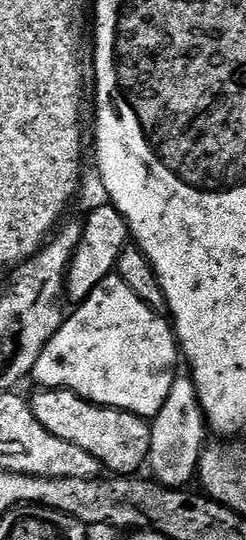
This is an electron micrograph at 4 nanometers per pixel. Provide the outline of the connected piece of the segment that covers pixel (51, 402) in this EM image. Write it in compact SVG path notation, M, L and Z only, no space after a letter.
M61 388L35 389L34 398L29 399L31 410L46 429L55 436L70 441L97 458L107 471L122 476L135 473L138 465L150 457L150 422L130 410L117 410L115 406L102 406L89 402L76 392Z

